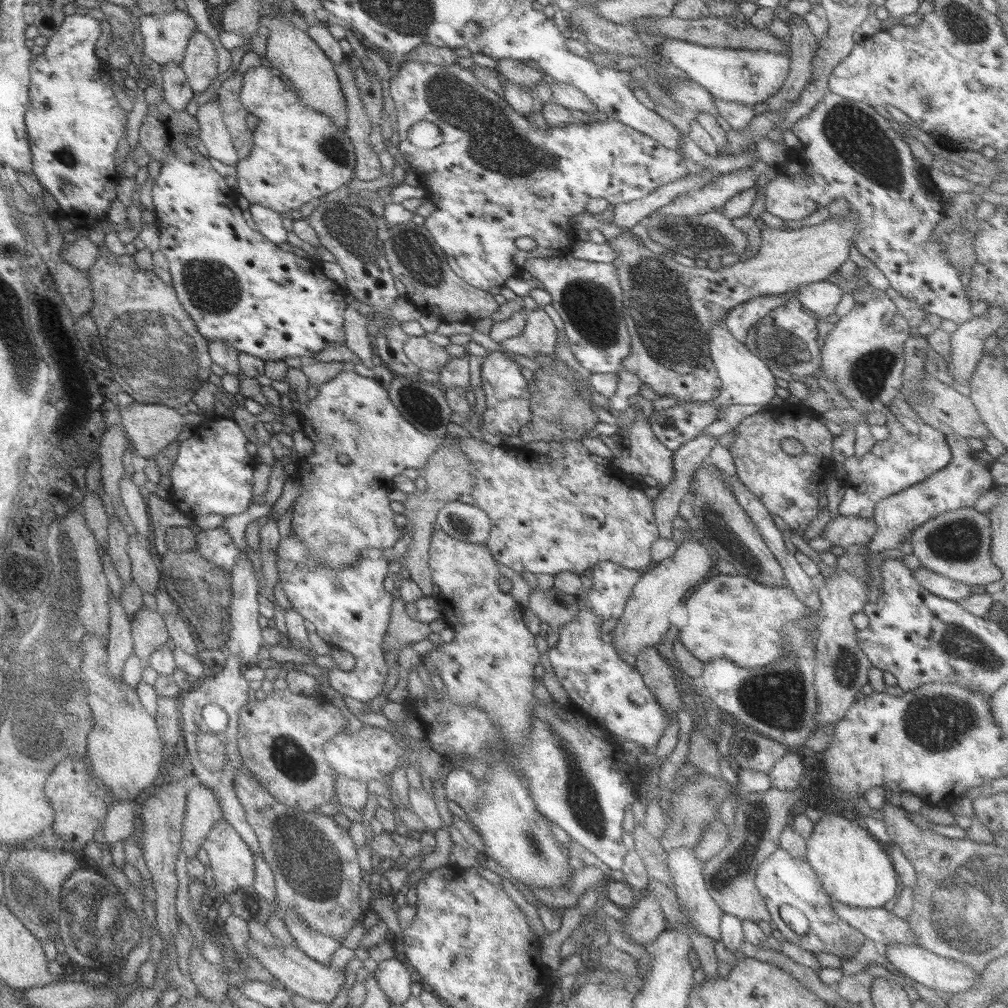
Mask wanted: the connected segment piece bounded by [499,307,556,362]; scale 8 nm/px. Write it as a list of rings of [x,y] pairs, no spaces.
[[[537,307],[527,311],[523,331],[518,337],[501,340],[499,347],[507,355],[520,355],[535,362],[542,354],[553,354],[556,344],[556,329],[545,312]]]

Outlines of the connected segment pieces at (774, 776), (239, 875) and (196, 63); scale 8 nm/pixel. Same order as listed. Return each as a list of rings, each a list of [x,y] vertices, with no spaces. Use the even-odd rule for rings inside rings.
[[[791,753],[779,758],[768,773],[770,786],[779,791],[794,791],[805,770],[801,761],[799,756]]]
[[[223,820],[215,823],[203,838],[202,848],[207,854],[209,868],[212,872],[211,881],[215,884],[213,892],[221,892],[221,894],[226,895],[233,892],[235,888],[250,887],[253,883],[254,854],[229,824]]]
[[[196,26],[187,41],[179,67],[193,95],[207,90],[209,83],[218,75],[213,36],[205,36]]]

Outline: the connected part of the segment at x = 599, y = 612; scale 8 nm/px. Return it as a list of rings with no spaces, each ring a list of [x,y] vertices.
[[[606,561],[597,562],[589,571],[591,589],[581,589],[576,595],[600,622],[619,618],[633,585],[639,580],[639,571]]]

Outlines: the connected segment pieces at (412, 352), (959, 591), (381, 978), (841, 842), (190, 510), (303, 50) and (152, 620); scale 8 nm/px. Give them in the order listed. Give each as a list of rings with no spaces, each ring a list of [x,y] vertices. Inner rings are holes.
[[[408,336],[401,350],[407,360],[425,372],[439,372],[450,358],[443,348],[431,344],[424,337]]]
[[[922,567],[910,571],[915,582],[918,582],[918,585],[927,592],[937,595],[937,598],[956,602],[956,600],[969,595],[969,586],[966,584],[953,582]]]
[[[398,956],[377,962],[373,977],[389,1004],[399,1006],[409,998],[411,976]]]
[[[818,809],[819,821],[813,823],[811,835],[805,839],[806,853],[804,859],[817,875],[821,888],[829,899],[849,907],[863,909],[882,908],[886,902],[896,897],[899,892],[898,878],[890,861],[886,848],[877,843],[857,821],[850,822],[839,814],[828,814]]]
[[[218,417],[209,429],[194,430],[194,435],[181,441],[176,457],[169,469],[170,490],[169,501],[187,518],[219,514],[231,516],[243,512],[250,504],[252,475],[256,473],[257,461],[247,453],[247,439],[241,433],[234,420]]]
[[[278,13],[265,27],[269,30],[265,58],[271,64],[271,70],[281,73],[289,80],[290,87],[295,91],[301,104],[321,114],[326,114],[336,129],[344,132],[347,124],[345,99],[334,72],[334,64],[305,31],[293,27],[289,20],[281,18]]]
[[[145,607],[140,608],[132,616],[130,633],[132,653],[143,662],[140,681],[152,686],[158,674],[148,665],[149,655],[160,646],[170,643],[162,616],[157,611],[149,611]]]

